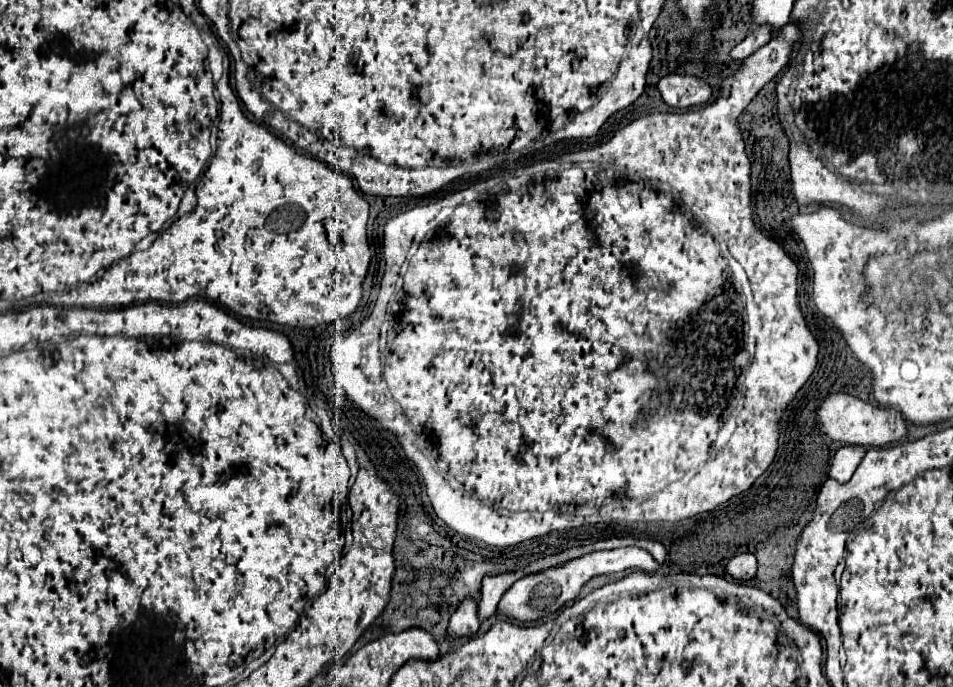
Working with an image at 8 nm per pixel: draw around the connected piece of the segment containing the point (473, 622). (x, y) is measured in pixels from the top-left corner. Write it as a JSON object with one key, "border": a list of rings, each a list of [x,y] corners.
{"border":[[[466,599],[460,603],[458,611],[450,617],[448,629],[446,629],[446,639],[460,639],[460,637],[472,637],[480,629],[480,619],[478,619],[478,603],[474,599]]]}

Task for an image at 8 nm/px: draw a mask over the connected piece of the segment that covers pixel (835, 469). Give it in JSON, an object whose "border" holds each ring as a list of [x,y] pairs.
{"border":[[[842,447],[836,451],[834,459],[830,461],[830,477],[836,479],[838,483],[846,483],[850,481],[850,477],[854,475],[858,463],[862,461],[862,457],[866,455],[864,447]]]}

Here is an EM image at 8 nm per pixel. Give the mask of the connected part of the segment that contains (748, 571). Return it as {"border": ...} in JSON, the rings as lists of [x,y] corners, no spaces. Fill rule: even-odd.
{"border":[[[752,553],[736,555],[728,561],[726,571],[734,581],[750,581],[756,575],[756,557]]]}

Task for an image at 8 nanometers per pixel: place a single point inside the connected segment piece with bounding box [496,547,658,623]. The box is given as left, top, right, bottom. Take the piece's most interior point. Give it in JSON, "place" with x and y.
{"place":[532,598]}

